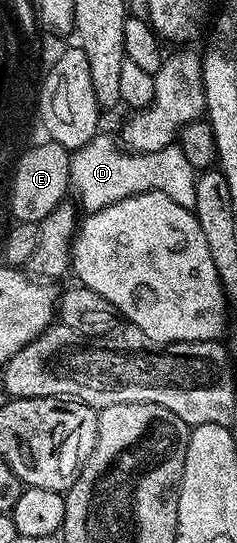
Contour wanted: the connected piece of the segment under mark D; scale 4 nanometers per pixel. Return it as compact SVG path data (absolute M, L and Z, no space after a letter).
M99 134L70 157L70 187L73 195L78 195L77 203L83 213L104 210L104 206L112 206L112 202L120 202L138 192L163 192L172 202L194 209L196 170L188 158L184 158L181 148L171 146L155 152L132 152L123 150L115 137L114 140Z

